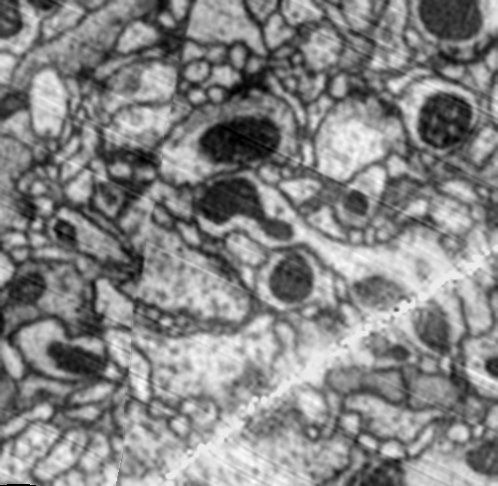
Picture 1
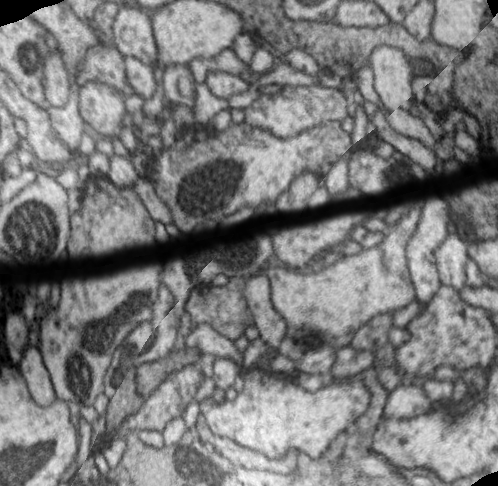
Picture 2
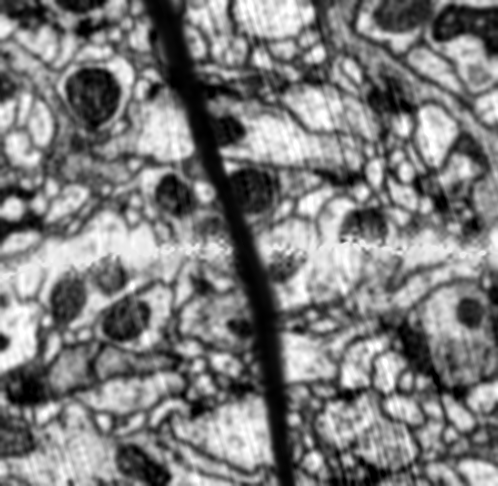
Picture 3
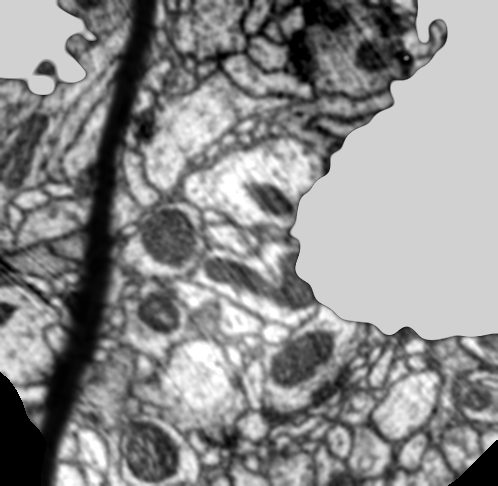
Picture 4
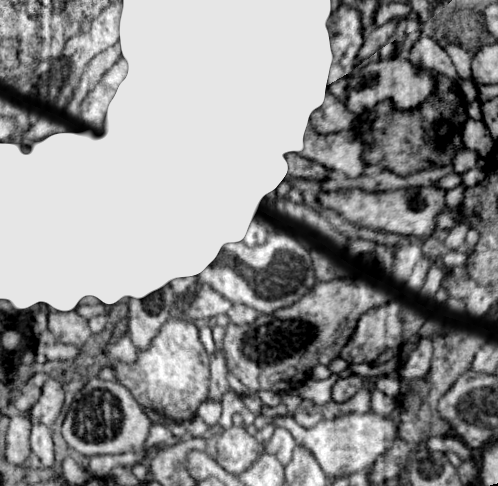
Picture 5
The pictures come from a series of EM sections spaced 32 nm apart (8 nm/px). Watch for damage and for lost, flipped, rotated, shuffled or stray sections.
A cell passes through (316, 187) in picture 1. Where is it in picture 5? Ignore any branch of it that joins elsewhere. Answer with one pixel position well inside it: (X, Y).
(207, 303)

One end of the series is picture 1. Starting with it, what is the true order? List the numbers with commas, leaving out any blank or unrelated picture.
1, 5, 2, 4, 3

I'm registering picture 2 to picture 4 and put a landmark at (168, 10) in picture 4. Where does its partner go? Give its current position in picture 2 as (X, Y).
(419, 388)

